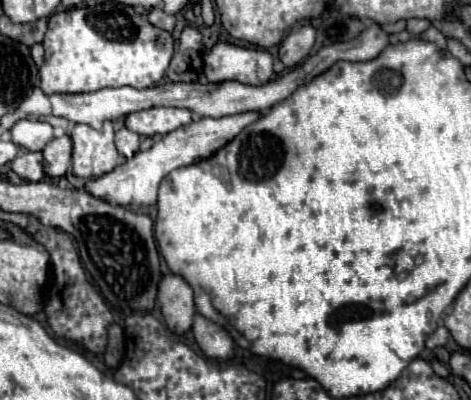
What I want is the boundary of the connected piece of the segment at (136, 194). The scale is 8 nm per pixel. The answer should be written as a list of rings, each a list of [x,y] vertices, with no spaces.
[[[240,113],[240,115],[220,117],[220,119],[202,117],[200,121],[192,121],[190,125],[184,125],[182,129],[176,129],[176,131],[164,135],[148,151],[136,153],[136,157],[120,163],[110,173],[88,181],[84,185],[84,189],[90,195],[94,195],[96,199],[102,199],[110,205],[122,205],[122,207],[128,207],[128,205],[142,205],[142,207],[156,205],[158,187],[170,171],[192,165],[192,163],[198,163],[206,157],[212,157],[218,149],[222,149],[222,145],[232,141],[246,125],[254,123],[258,117],[260,117],[258,113]]]

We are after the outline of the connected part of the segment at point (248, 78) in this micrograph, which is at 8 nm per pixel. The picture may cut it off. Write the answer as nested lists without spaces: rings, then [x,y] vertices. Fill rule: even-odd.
[[[216,43],[204,57],[204,75],[210,83],[240,81],[244,85],[258,87],[274,77],[272,55],[264,49]]]

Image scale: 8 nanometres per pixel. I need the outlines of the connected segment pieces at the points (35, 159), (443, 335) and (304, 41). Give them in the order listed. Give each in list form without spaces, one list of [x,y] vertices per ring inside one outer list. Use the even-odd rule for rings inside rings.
[[[22,151],[12,163],[12,171],[20,175],[24,181],[40,181],[44,179],[44,169],[42,169],[42,153],[32,153],[32,151]]]
[[[438,327],[430,337],[428,337],[428,341],[425,343],[425,347],[429,350],[434,350],[437,347],[442,347],[444,343],[446,343],[446,339],[448,339],[448,329],[446,327]]]
[[[302,25],[300,29],[292,31],[280,45],[278,49],[278,57],[286,67],[294,67],[298,65],[302,59],[308,57],[312,45],[314,45],[314,37],[316,31],[312,25]]]

